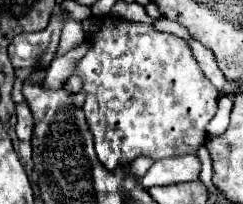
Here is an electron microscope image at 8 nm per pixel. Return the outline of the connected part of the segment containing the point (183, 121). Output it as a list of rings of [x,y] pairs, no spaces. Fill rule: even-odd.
[[[117,16],[99,18],[97,30],[91,32],[87,42],[89,50],[81,60],[77,60],[73,76],[83,80],[83,112],[101,164],[113,172],[117,166],[125,166],[137,156],[161,160],[175,154],[197,154],[209,138],[205,128],[217,112],[219,92],[203,74],[189,44],[175,34],[155,30],[151,24],[131,22]]]

